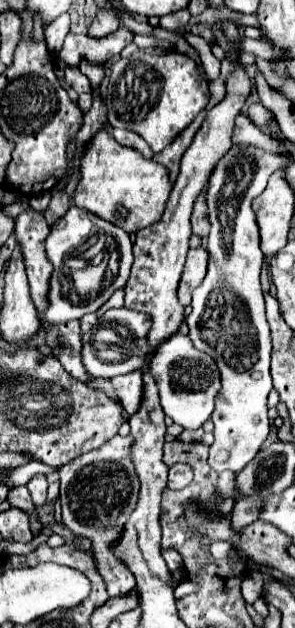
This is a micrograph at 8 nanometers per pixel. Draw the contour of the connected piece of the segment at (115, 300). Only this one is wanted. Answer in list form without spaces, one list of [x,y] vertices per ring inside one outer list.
[[[117,289],[111,297],[109,297],[109,301],[107,303],[103,303],[101,307],[99,307],[99,311],[97,311],[97,315],[101,317],[107,309],[111,309],[111,307],[123,307],[123,289]]]

